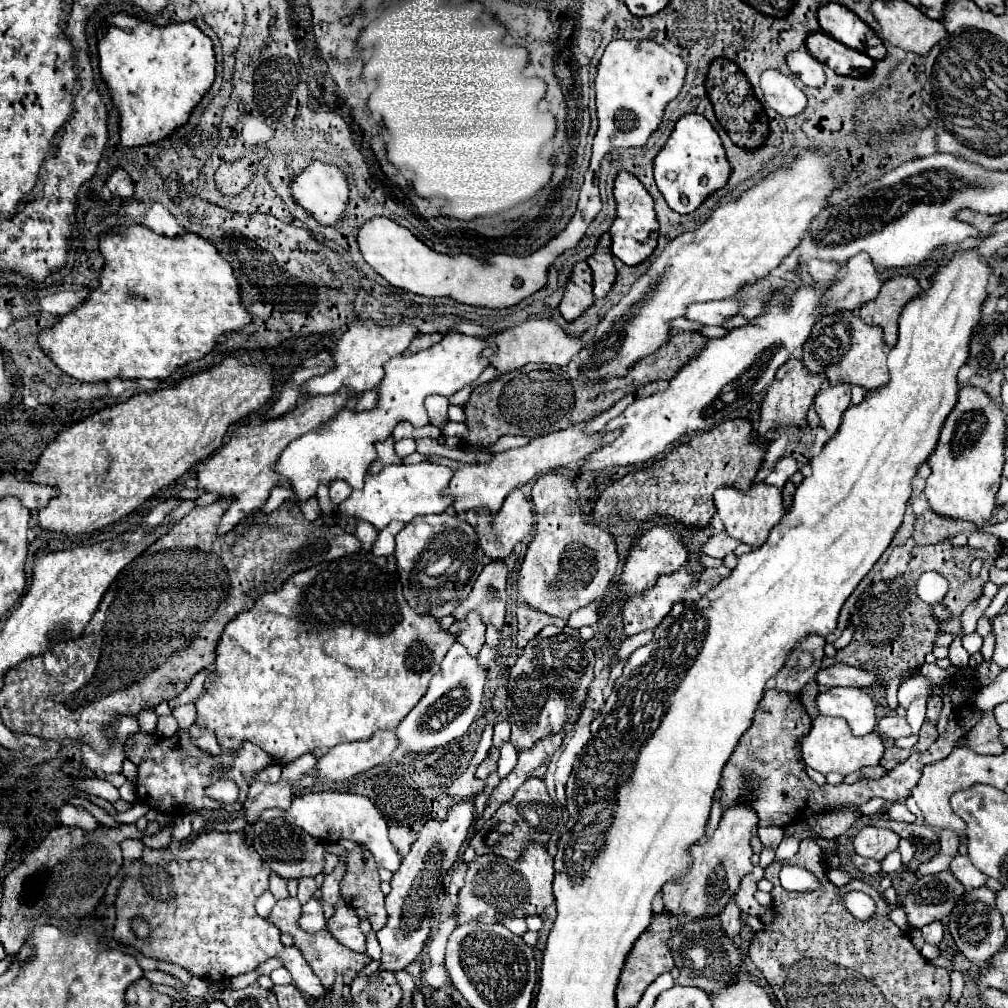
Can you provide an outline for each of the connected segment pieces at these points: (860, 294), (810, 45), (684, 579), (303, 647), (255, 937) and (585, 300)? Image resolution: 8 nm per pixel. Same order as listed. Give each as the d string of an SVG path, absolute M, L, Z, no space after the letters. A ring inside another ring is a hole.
M855 255L847 263L847 275L837 281L825 297L821 299L821 307L825 309L817 317L835 315L839 311L855 311L863 303L873 301L879 293L881 281L869 259L869 255Z
M825 33L809 35L805 45L817 61L831 67L837 75L865 77L875 67L875 61L869 59L869 55L865 55L861 51L853 51L851 47L837 43L833 37L829 37Z
M681 567L681 571L673 575L663 575L653 589L645 591L645 595L623 603L623 633L629 637L647 629L655 629L671 611L673 603L683 601L683 593L695 585L697 577L689 573L687 567Z
M353 553L349 557L341 557L335 561L327 561L327 563L319 563L313 569L307 569L303 573L297 573L293 577L289 577L281 591L277 593L265 593L261 595L253 609L249 609L247 613L241 613L235 621L231 621L217 645L215 651L215 669L213 675L209 675L209 679L205 681L205 691L203 695L195 701L197 705L197 725L199 727L209 727L221 749L223 751L239 751L241 745L245 741L255 743L257 747L261 747L265 753L269 753L277 763L287 765L291 761L295 761L297 757L317 749L317 747L335 747L339 743L345 741L365 741L369 739L375 731L389 731L395 729L399 725L399 721L419 703L419 699L425 695L431 677L439 671L439 663L445 657L445 653L449 651L449 647L455 643L453 635L449 635L447 631L439 629L439 621L433 617L421 617L415 611L411 611L411 607L407 605L403 591L401 591L401 583L397 579L397 567L395 567L395 559L393 555L389 557L377 557L373 553Z
M203 833L191 843L183 841L171 841L167 849L149 849L145 847L143 857L139 861L133 861L131 865L123 865L121 869L125 873L125 881L117 893L115 909L117 909L117 921L113 929L113 937L117 941L123 941L123 945L139 949L145 957L153 957L159 961L175 963L183 969L187 969L191 975L203 977L207 981L219 983L229 981L231 977L237 977L247 971L255 971L261 963L265 963L271 957L277 957L283 967L291 973L293 985L305 993L307 997L323 997L325 987L317 979L317 975L309 969L305 963L301 951L297 947L285 947L279 941L281 931L273 927L267 919L259 917L255 911L255 901L269 889L269 873L271 869L267 863L249 847L243 839L243 833ZM135 917L141 917L149 923L149 935L137 937L131 921Z
M579 263L575 265L571 281L565 287L565 295L559 305L559 311L567 323L573 323L593 303L595 303L595 295L593 295L591 267L587 263Z

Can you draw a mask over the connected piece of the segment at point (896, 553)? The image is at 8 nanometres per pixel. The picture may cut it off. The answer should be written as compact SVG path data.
M899 545L893 549L893 553L889 555L889 561L885 563L885 567L881 569L881 575L883 579L895 579L895 577L901 577L907 569L907 563L909 563L909 549L905 545Z

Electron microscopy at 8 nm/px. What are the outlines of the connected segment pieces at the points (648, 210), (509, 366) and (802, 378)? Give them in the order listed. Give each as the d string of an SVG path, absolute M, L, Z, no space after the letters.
M621 171L615 179L615 201L617 201L617 217L611 225L611 239L613 239L611 251L625 265L635 267L635 265L643 263L653 253L653 249L657 247L659 223L655 217L653 199L635 175Z
M527 319L525 323L505 329L501 333L493 333L491 341L495 343L495 353L489 355L489 347L483 351L483 357L497 369L497 377L503 377L509 371L521 369L527 363L547 363L547 365L567 365L583 347L579 337L569 337L557 323L549 323L549 319Z
M799 359L787 361L781 369L777 369L777 375L773 383L767 389L767 395L761 403L761 415L759 415L759 435L767 433L769 429L777 429L781 425L795 425L803 427L807 425L807 411L815 401L815 395L821 389L821 383L825 381L825 375L811 375L805 371L803 363Z

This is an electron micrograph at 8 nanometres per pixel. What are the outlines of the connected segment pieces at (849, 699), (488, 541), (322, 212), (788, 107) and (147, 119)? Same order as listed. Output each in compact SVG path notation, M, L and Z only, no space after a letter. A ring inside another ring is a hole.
M833 687L827 693L819 693L817 707L821 715L843 717L853 735L867 735L875 731L875 703L863 689Z
M521 489L513 491L505 499L505 503L503 503L503 507L501 507L501 511L497 515L489 515L487 511L467 511L465 519L477 531L479 545L481 545L481 549L485 551L485 555L491 561L503 561L503 559L507 559L511 555L511 551L515 549L515 545L521 543L527 535L531 535L533 525L535 525L535 519L533 519L533 513L531 513L531 505L525 499L525 495L523 495Z
M313 161L305 171L301 171L293 181L291 181L291 193L297 199L297 203L309 211L319 223L323 225L333 225L343 219L347 203L349 203L349 187L343 171L335 165L325 165L321 161Z
M765 71L761 75L761 89L769 107L783 117L797 117L807 107L805 93L791 77L779 71Z
M119 13L109 17L107 31L103 35L99 33L97 49L101 75L121 115L121 143L125 147L153 145L165 137L171 137L175 129L183 127L189 121L191 111L199 105L199 101L215 81L215 53L211 39L191 21L155 27L149 21Z

